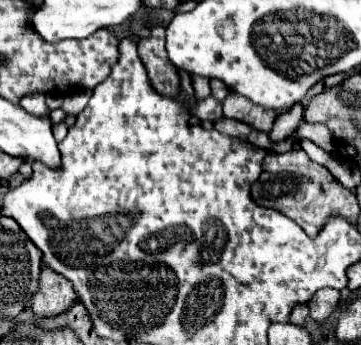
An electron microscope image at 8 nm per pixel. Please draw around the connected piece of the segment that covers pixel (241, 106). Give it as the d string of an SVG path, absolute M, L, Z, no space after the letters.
M230 92L222 104L224 104L224 116L226 118L236 118L236 120L242 120L244 124L248 122L254 130L262 130L262 132L272 132L274 120L282 112L288 110L288 108L282 108L278 112L268 110L268 114L266 114L264 108L258 108L258 104L252 104L252 100L246 100L244 96L238 96L236 92Z

